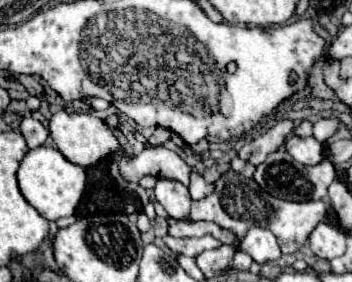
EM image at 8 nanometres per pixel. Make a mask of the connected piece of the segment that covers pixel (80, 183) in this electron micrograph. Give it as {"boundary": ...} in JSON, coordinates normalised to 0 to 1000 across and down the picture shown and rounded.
{"boundary":[[[114,514],[85,528],[51,592],[51,663],[68,706],[136,784],[159,784],[170,770],[199,770],[239,684],[244,663],[244,613],[233,592],[199,578],[165,528]]]}

